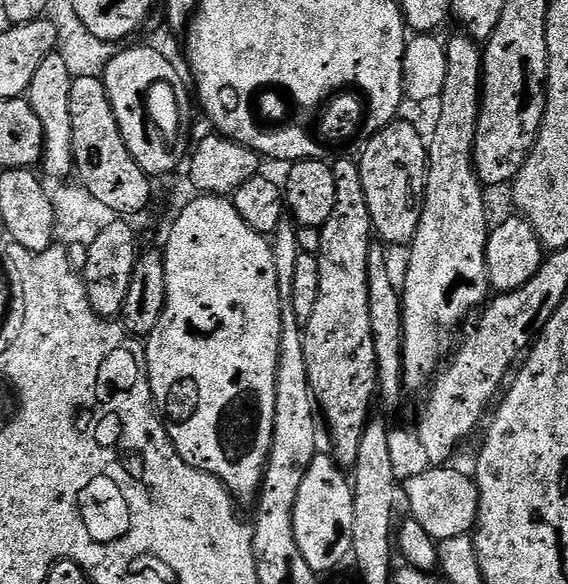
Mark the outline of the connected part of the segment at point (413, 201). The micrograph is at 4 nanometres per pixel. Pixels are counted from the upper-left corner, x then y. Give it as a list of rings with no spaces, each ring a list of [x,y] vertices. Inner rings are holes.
[[[394,121],[367,142],[358,161],[362,172],[362,188],[366,191],[366,208],[370,208],[375,237],[389,247],[407,247],[418,232],[424,211],[424,189],[428,186],[425,135],[423,138],[408,122]]]

